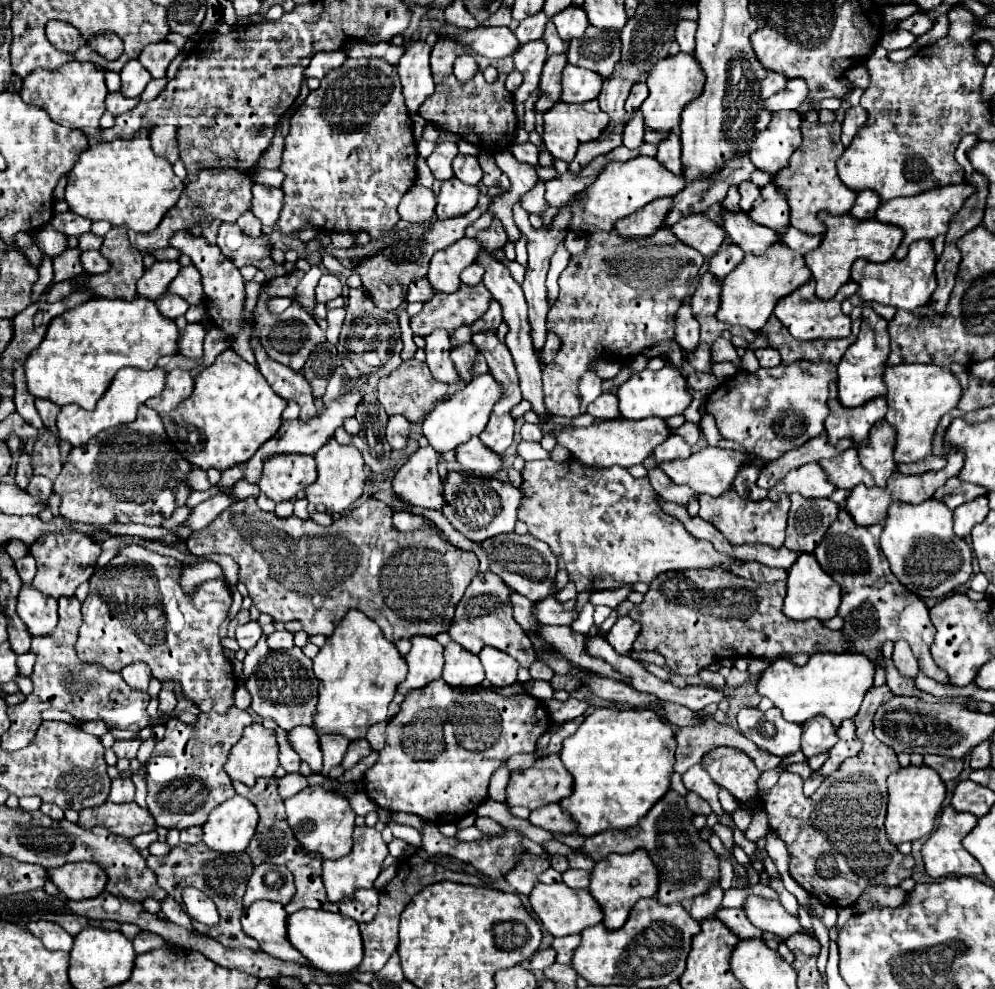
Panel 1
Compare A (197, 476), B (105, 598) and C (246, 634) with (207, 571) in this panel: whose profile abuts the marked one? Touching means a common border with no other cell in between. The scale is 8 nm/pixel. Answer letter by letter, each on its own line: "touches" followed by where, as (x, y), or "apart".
A: apart
B: touches (198, 587)
C: apart

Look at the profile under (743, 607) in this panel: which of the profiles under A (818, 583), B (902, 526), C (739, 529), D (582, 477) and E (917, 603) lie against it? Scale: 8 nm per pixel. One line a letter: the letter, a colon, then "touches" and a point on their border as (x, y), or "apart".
A: touches (791, 618)
B: apart
C: apart
D: touches (688, 568)
E: touches (851, 637)

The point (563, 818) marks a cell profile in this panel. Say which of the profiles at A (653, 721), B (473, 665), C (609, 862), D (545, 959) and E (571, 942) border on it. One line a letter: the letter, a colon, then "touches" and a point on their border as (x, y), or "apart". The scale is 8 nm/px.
A: touches (570, 814)
B: apart
C: apart
D: apart
E: apart

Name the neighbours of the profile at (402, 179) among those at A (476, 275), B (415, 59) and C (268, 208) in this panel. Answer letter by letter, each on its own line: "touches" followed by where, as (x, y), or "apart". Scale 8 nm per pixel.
A: apart
B: touches (405, 104)
C: touches (282, 205)

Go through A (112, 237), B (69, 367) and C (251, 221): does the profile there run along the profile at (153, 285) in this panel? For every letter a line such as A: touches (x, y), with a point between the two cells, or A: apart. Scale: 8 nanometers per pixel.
A: touches (136, 283)
B: touches (147, 298)
C: apart

